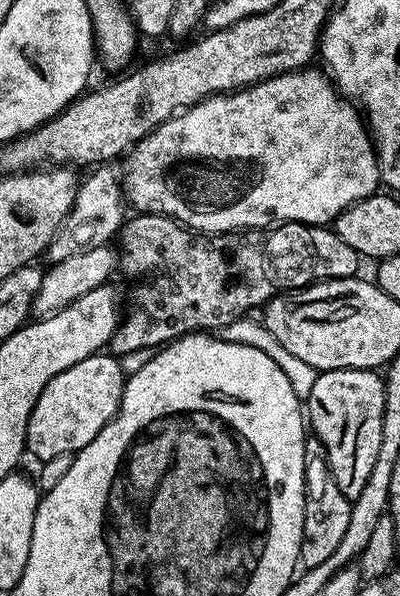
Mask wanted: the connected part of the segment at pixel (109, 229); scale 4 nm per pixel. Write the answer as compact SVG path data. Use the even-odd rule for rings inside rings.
M105 163L94 168L84 182L76 188L73 207L67 213L55 237L45 250L50 264L69 259L70 256L81 255L82 252L96 250L107 245L118 234L125 220L125 197L122 192L121 173L115 165Z

